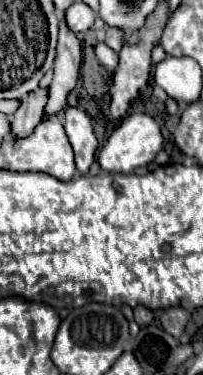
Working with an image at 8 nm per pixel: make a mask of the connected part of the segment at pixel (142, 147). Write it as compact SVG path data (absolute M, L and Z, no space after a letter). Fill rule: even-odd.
M131 113L109 135L107 143L99 151L97 161L101 165L101 171L105 171L105 173L125 173L127 175L127 173L133 173L137 167L153 163L153 159L161 151L161 147L163 147L163 139L161 139L157 121L153 117L149 117L147 113Z

